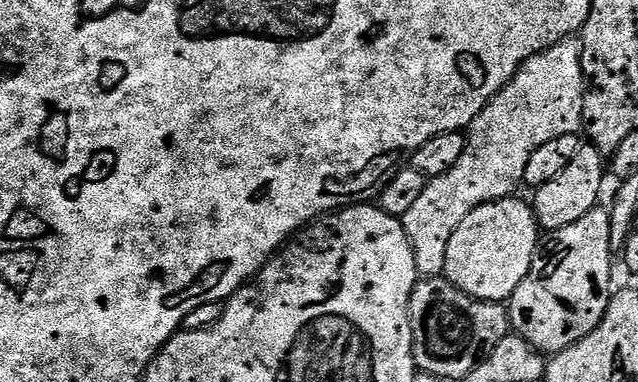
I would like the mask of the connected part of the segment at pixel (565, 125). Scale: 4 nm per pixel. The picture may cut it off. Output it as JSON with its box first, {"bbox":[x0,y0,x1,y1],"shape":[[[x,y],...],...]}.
{"bbox":[402,38,583,277],"shape":[[[578,38],[563,39],[557,45],[529,57],[519,66],[519,71],[501,90],[481,109],[481,113],[466,128],[467,148],[461,155],[461,161],[449,169],[449,173],[438,175],[428,182],[425,193],[409,208],[409,213],[402,217],[403,228],[411,242],[415,264],[420,276],[439,277],[445,269],[445,253],[449,249],[449,237],[457,233],[457,225],[486,203],[495,203],[499,199],[514,196],[521,187],[525,177],[525,165],[529,165],[529,157],[545,145],[545,141],[553,141],[553,137],[579,135],[583,131],[583,44]]]}

